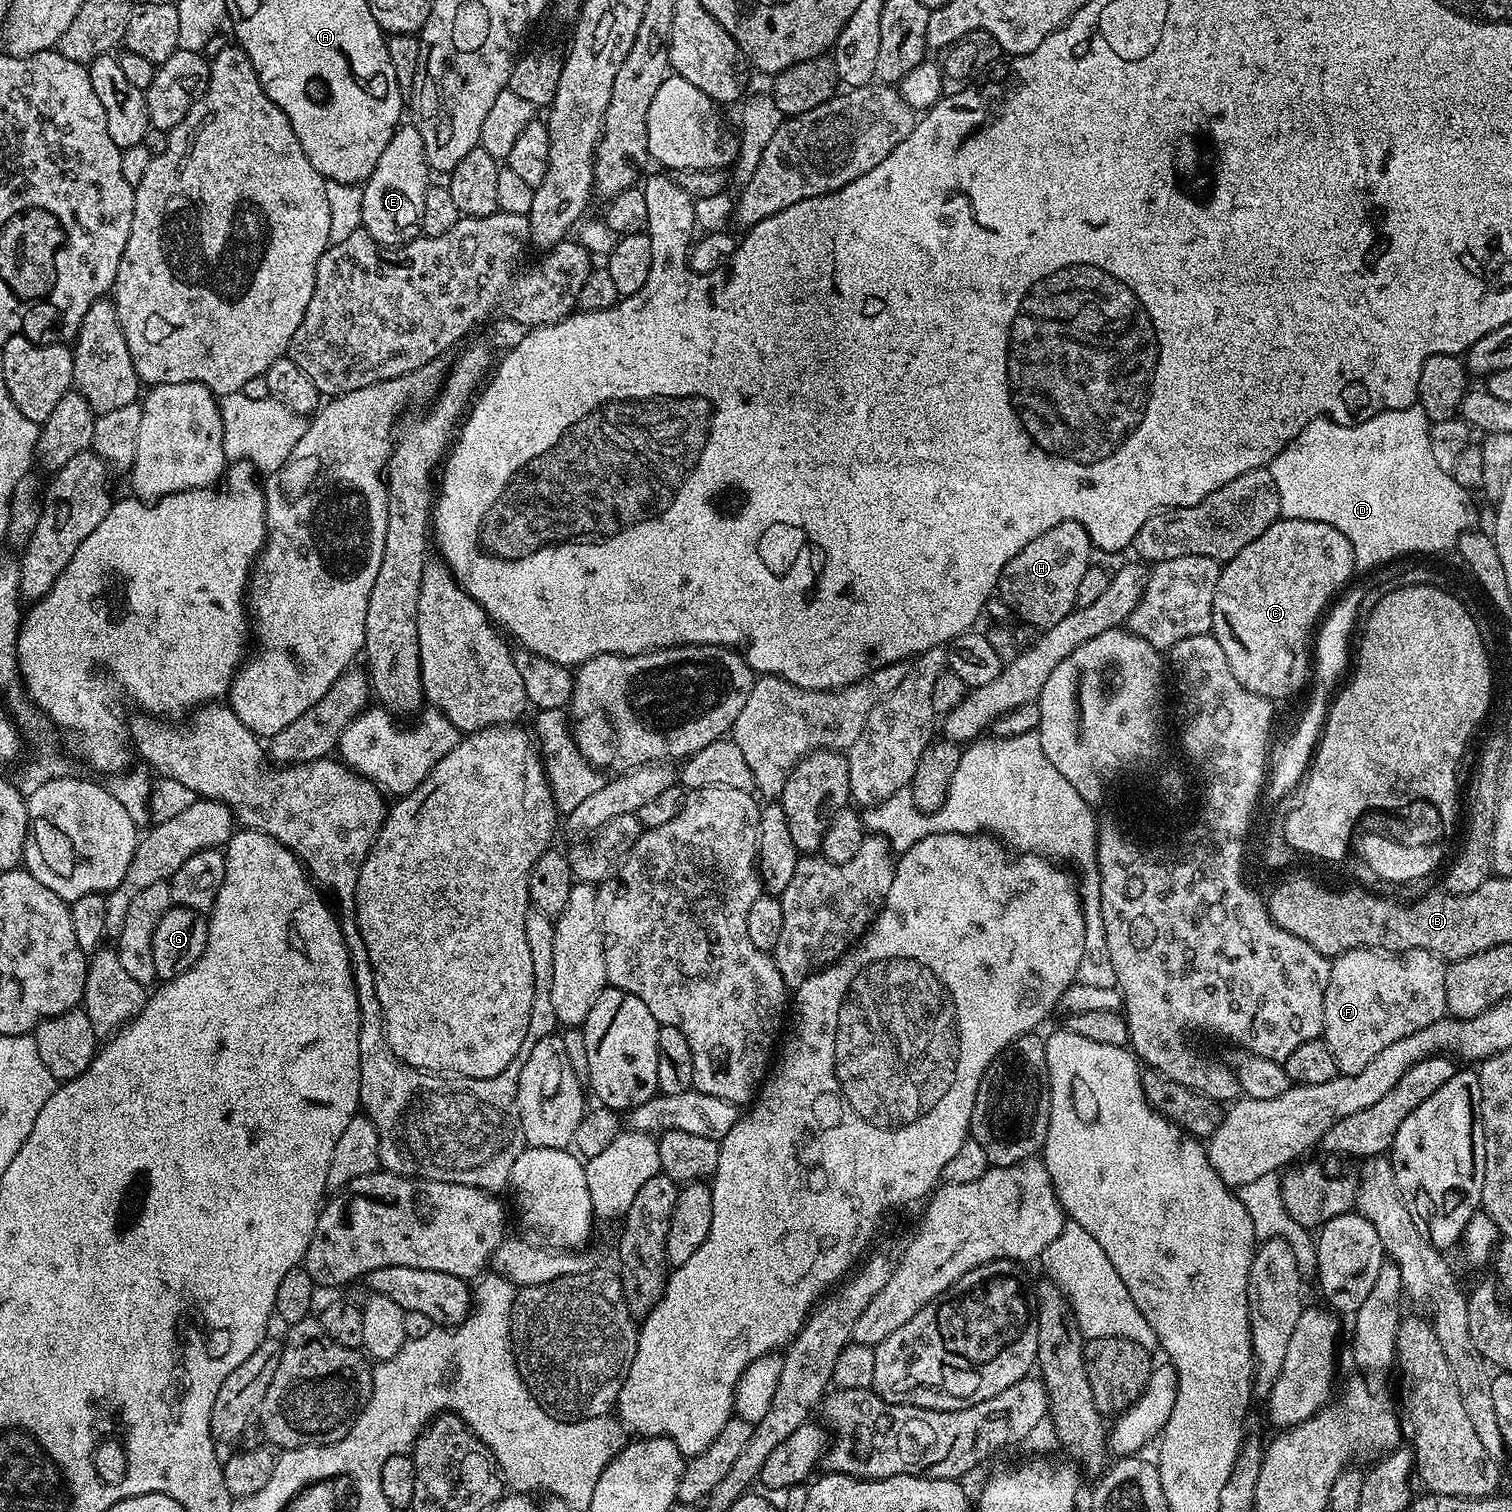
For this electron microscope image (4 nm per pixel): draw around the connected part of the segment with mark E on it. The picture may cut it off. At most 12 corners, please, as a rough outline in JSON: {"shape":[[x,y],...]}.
{"shape":[[415,123],[362,185],[363,231],[399,246],[424,213],[430,169]]}

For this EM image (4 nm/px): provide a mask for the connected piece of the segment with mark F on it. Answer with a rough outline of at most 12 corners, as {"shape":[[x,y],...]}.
{"shape":[[1421,948],[1331,961],[1322,1039],[1353,1076],[1445,1019]]}

